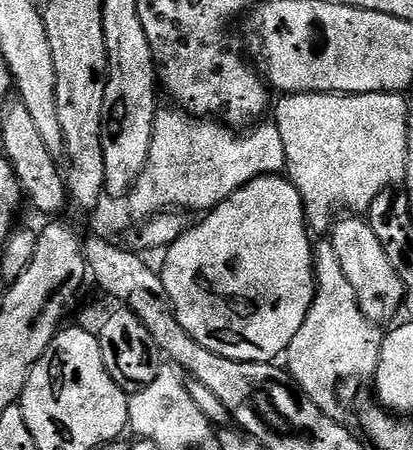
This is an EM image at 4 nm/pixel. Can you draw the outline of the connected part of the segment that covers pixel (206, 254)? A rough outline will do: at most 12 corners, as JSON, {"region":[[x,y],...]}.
{"region":[[260,176],[164,253],[177,321],[272,364],[313,305],[299,190]]}

